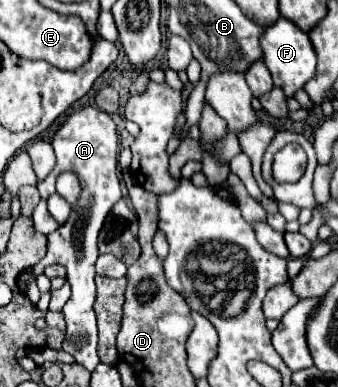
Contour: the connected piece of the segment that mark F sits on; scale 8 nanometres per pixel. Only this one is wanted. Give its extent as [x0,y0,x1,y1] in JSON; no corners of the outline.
[261,17,315,97]

